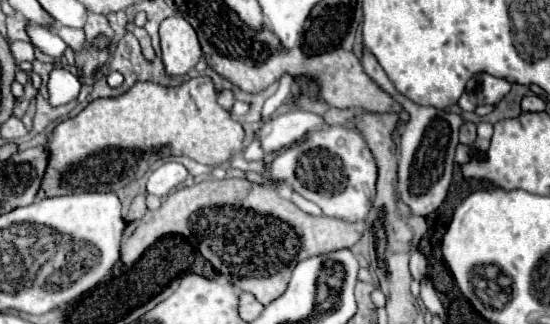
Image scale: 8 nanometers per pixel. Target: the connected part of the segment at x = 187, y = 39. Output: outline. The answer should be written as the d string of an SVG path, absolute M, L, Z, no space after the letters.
M170 16L160 24L160 46L168 76L186 76L202 56L198 36L182 16Z

